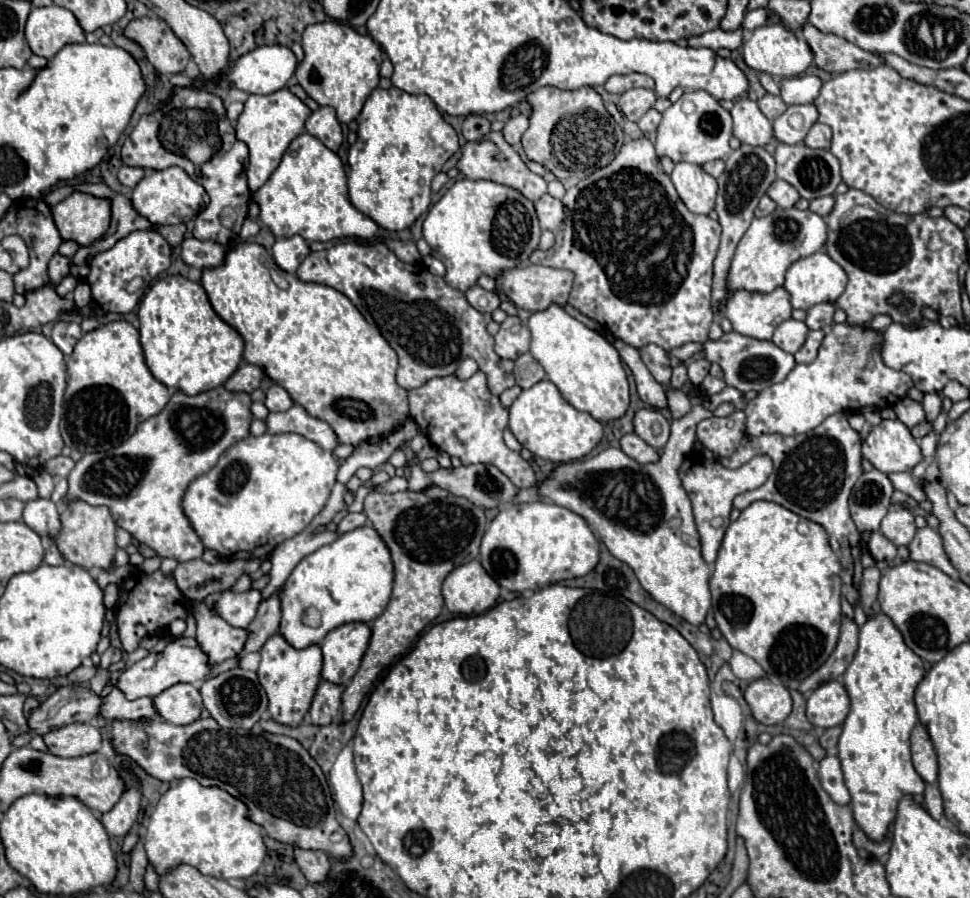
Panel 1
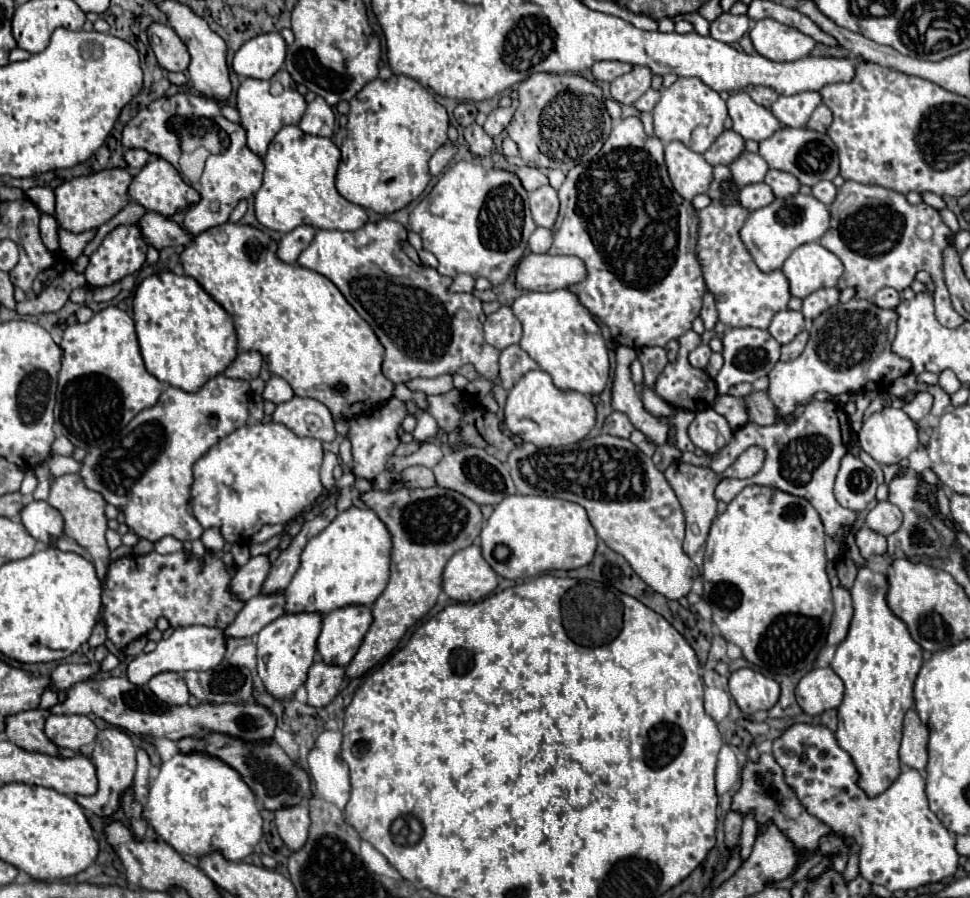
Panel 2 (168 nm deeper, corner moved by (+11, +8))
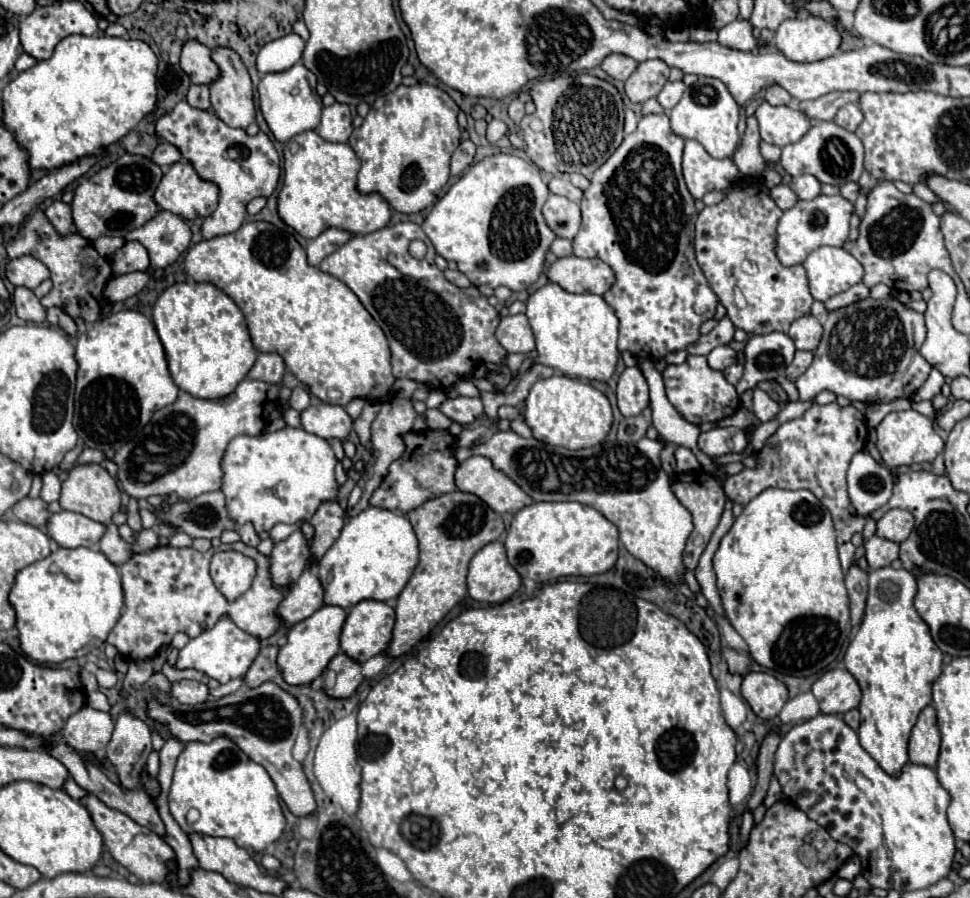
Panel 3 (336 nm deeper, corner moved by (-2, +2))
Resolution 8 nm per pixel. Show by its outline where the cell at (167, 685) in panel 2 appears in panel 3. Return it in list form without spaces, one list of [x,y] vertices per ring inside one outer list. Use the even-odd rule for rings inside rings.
[[[180,680],[174,682],[170,688],[172,698],[176,698],[182,704],[200,704],[208,698],[208,686],[196,682],[196,680]]]

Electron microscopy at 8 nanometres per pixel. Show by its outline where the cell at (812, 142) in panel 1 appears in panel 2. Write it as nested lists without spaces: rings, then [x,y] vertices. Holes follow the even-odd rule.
[[[821,104],[821,106],[817,106],[815,112],[811,114],[811,120],[809,120],[807,126],[809,126],[811,130],[825,132],[827,126],[831,126],[831,122],[833,122],[833,114],[831,114],[831,110],[829,110],[825,104]]]

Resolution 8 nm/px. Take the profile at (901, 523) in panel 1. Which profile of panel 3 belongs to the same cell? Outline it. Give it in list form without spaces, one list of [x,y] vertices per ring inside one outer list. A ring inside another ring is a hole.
[[[888,510],[880,520],[878,520],[878,530],[876,534],[880,538],[892,540],[892,542],[902,542],[910,536],[914,528],[914,516],[908,510]]]

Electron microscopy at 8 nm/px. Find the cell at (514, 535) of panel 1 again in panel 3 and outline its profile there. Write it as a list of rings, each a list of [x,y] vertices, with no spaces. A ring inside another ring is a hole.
[[[534,502],[518,510],[506,532],[506,556],[522,578],[550,582],[564,576],[592,576],[610,570],[618,558],[618,528],[598,510],[578,502]]]

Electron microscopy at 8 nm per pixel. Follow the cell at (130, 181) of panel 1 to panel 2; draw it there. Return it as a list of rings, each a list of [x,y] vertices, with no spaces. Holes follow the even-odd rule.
[[[139,148],[125,150],[125,160],[131,170],[141,170],[149,158],[151,158],[151,154],[147,154],[147,150],[139,150]]]

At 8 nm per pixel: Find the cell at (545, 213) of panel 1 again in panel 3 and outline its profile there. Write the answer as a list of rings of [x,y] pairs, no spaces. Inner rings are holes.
[[[552,194],[544,208],[542,214],[546,218],[546,224],[550,226],[550,230],[560,236],[560,238],[568,238],[572,240],[580,228],[580,206],[564,196],[556,196]]]

